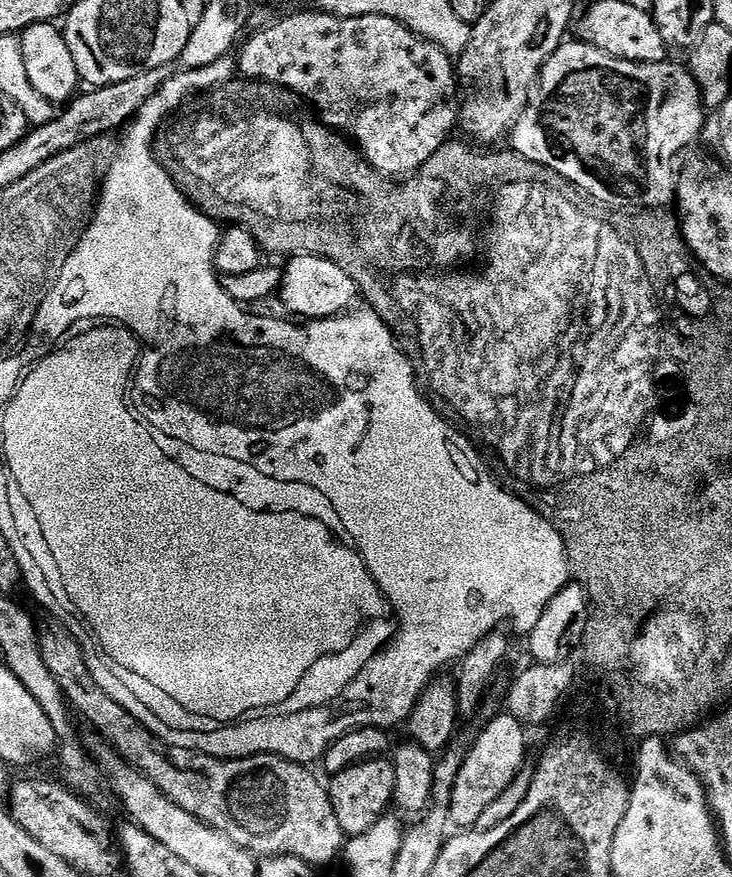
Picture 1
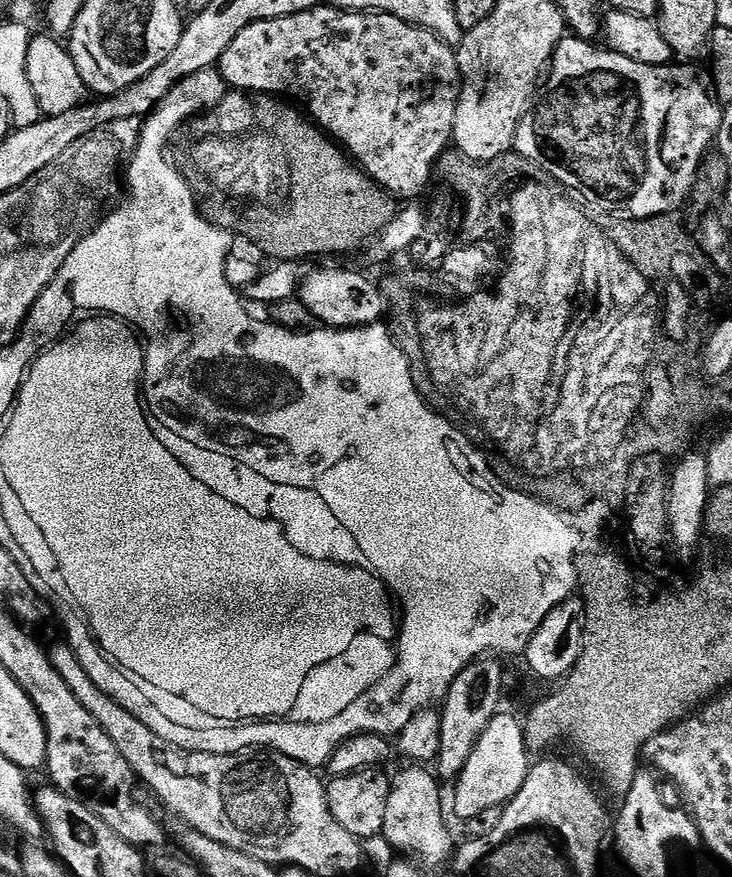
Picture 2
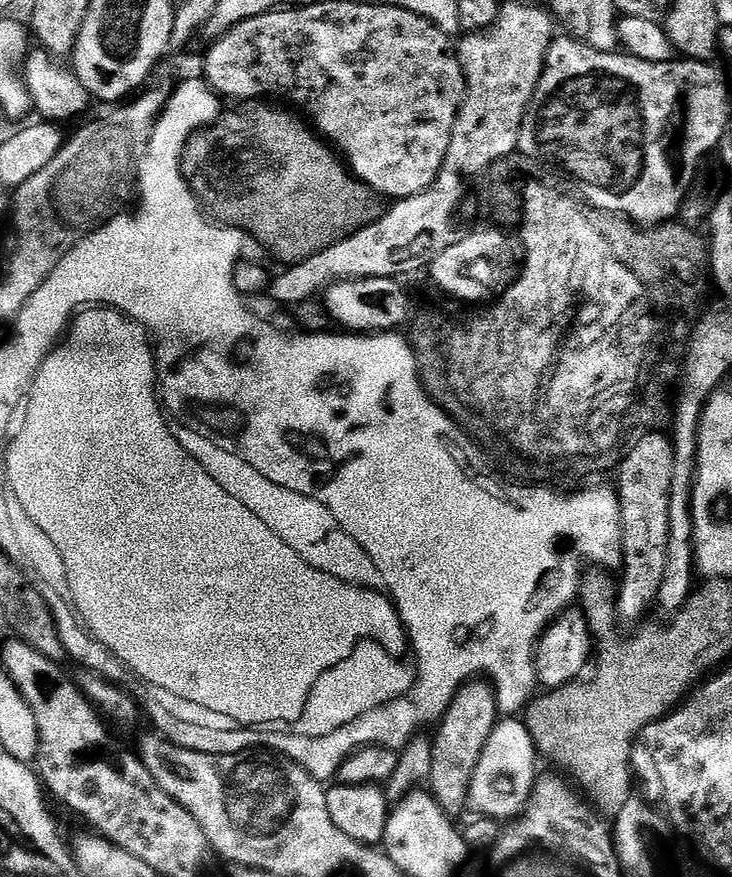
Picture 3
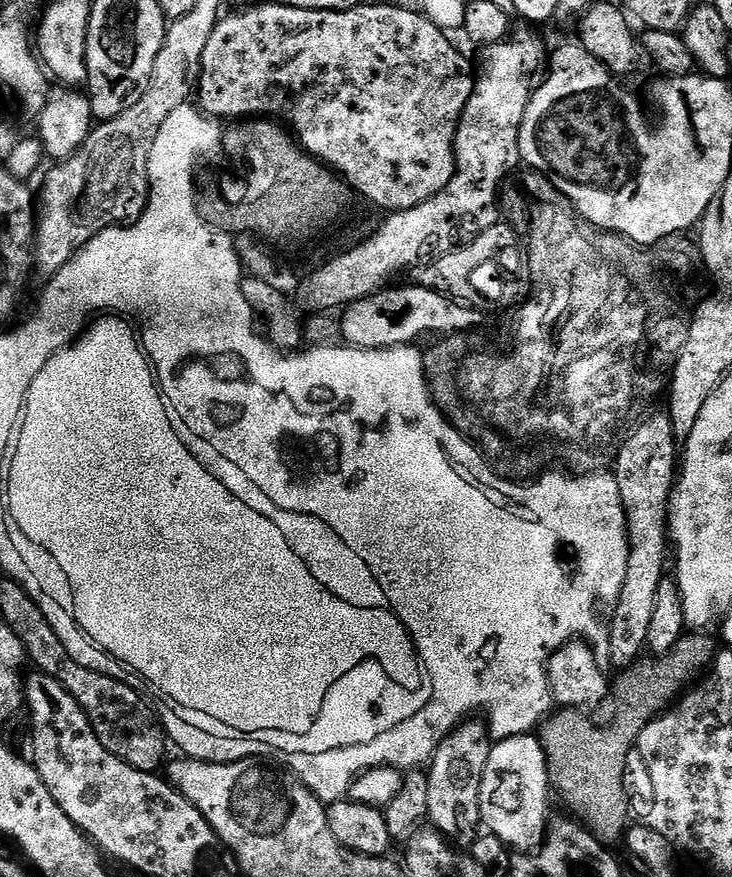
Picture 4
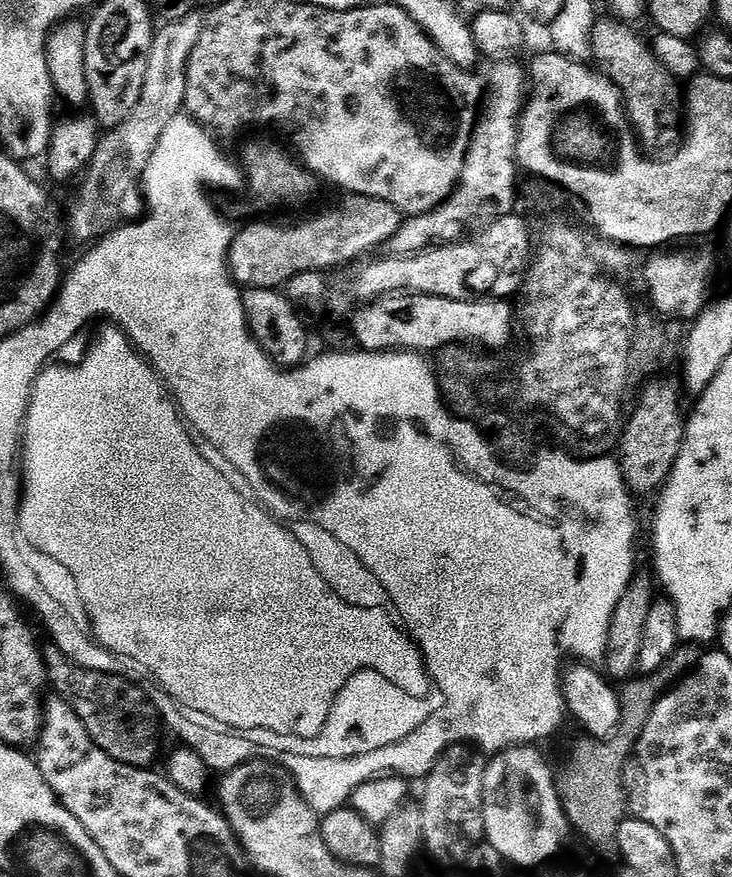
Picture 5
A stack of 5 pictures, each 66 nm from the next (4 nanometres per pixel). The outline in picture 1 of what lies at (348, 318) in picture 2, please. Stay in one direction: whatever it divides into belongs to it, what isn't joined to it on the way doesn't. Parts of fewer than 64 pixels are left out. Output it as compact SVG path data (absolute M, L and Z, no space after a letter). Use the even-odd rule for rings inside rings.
M293 256L283 265L282 271L284 277L280 283L278 300L284 303L286 311L293 312L288 313L293 317L305 321L324 320L328 316L339 316L349 311L357 303L356 280L350 278L342 266L330 262L324 256Z

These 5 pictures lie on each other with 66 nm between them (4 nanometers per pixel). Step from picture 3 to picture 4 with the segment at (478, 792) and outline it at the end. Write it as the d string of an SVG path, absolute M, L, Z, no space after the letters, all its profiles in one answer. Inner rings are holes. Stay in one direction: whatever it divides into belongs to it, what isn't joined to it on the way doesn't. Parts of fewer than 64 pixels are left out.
M535 735L511 736L505 740L496 740L490 750L490 758L486 758L486 770L482 774L482 790L480 791L480 819L483 827L491 835L496 836L505 846L528 854L539 849L544 843L546 829L549 827L548 799L554 796L554 789L548 775L548 755Z

